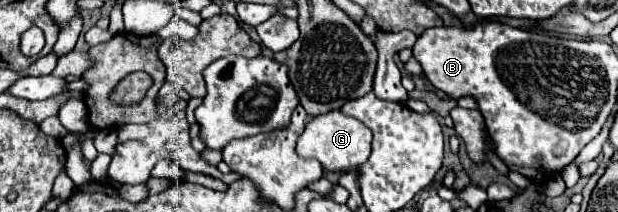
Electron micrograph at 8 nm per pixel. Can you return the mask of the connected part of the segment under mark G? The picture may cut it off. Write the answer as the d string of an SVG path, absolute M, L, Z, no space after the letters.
M332 111L332 113L312 117L306 123L306 129L300 135L298 145L296 145L296 153L300 157L304 157L304 159L320 161L322 167L328 169L328 171L346 173L346 171L356 169L356 167L360 167L362 163L368 161L370 141L372 141L372 133L370 133L370 129L366 125L362 125L354 117L342 115L340 111Z

